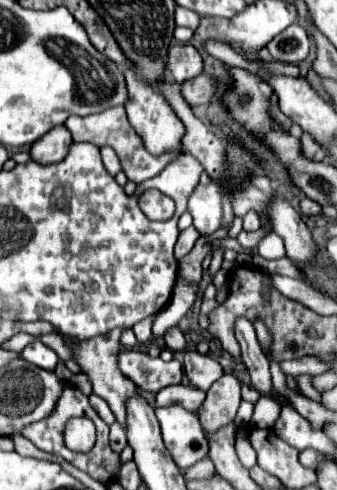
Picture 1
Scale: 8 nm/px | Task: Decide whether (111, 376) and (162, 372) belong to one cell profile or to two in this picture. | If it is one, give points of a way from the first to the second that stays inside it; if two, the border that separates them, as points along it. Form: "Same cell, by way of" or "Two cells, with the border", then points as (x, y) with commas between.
Two cells, with the border (123, 348), (118, 350), (118, 368), (125, 377), (128, 377), (135, 383), (139, 390)

